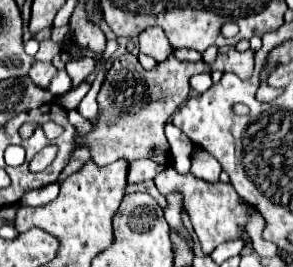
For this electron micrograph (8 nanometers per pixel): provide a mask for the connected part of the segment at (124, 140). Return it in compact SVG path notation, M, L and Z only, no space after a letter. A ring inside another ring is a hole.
M131 52L119 56L113 62L113 68L109 70L107 80L103 82L103 88L97 94L101 114L99 122L95 124L87 140L79 140L77 136L77 146L89 146L91 156L99 166L107 166L119 158L151 158L159 164L167 164L171 158L167 158L165 154L165 150L169 150L163 130L165 122L187 100L189 78L195 72L205 70L207 66L203 62L179 62L173 56L169 56L165 62L159 62L153 70L145 70ZM151 148L157 148L157 152L151 154Z

